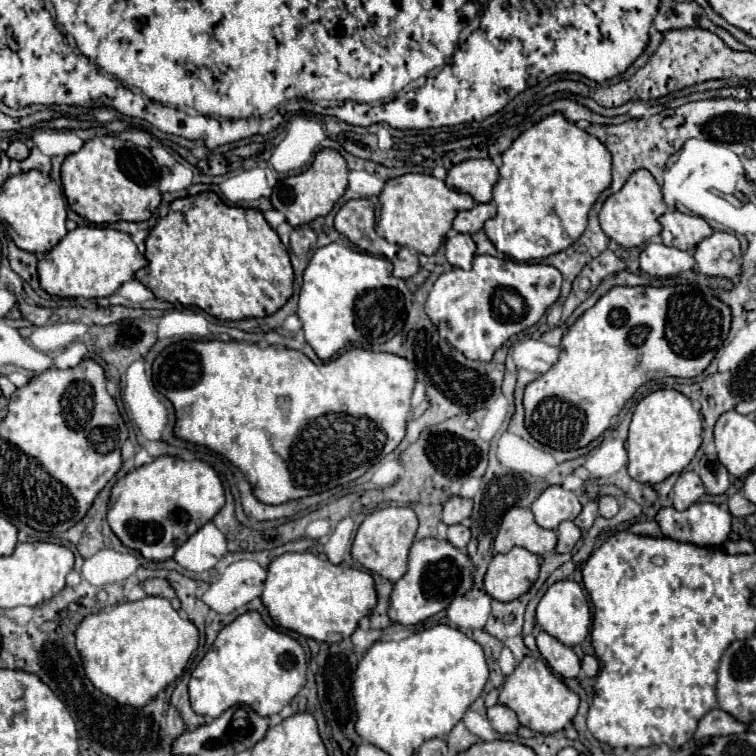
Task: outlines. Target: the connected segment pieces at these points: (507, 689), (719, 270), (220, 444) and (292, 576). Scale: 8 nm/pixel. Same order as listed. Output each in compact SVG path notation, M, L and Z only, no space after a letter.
M526 656L514 668L514 672L506 676L504 686L500 688L498 704L514 710L522 726L540 734L554 734L576 716L580 698L572 690L568 690L568 686L560 678L556 678L542 660Z
M714 232L702 240L694 252L696 270L704 276L736 280L740 276L740 242L734 234Z
M182 340L176 342L168 348L164 348L158 358L152 364L152 380L156 390L166 396L176 412L176 424L174 424L174 436L192 444L200 444L206 446L218 454L222 454L224 458L228 458L236 468L242 470L242 474L246 476L246 480L252 486L254 496L264 502L264 504L284 504L290 500L298 500L298 498L306 498L312 494L320 494L326 490L332 490L336 486L348 484L356 478L360 478L372 464L376 464L382 456L390 454L400 440L406 434L406 422L410 416L410 396L416 384L416 372L412 362L408 362L406 358L394 356L394 354L386 354L386 352L372 352L372 350L362 350L362 348L350 348L344 354L340 354L336 360L324 362L324 364L314 364L310 358L306 358L302 352L298 350L276 350L274 346L266 346L266 348L258 348L256 344L246 344L246 342L220 342L220 340L198 340L198 342L190 342L190 340Z
M288 552L270 562L268 578L262 592L262 604L266 606L274 624L284 630L298 632L316 642L340 642L358 628L358 620L362 616L370 614L376 604L376 590L372 576L364 570L342 570L340 566L330 564L324 556L316 556L312 552Z

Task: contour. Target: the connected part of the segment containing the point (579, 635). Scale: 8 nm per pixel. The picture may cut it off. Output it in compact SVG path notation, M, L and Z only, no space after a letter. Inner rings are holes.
M560 580L552 584L536 608L536 624L540 630L554 636L564 646L576 646L580 644L588 632L590 632L590 608L586 592L574 582L574 580Z

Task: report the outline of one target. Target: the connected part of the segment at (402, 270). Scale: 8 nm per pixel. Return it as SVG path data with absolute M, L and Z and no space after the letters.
M400 248L400 252L396 254L396 262L394 262L394 276L396 278L410 278L420 270L418 264L418 256L414 252L410 252L408 248Z

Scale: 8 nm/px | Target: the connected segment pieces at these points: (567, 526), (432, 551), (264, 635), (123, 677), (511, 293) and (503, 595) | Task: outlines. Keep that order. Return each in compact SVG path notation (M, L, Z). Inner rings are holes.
M562 522L558 528L558 546L556 546L556 552L560 554L566 554L566 552L572 552L572 548L576 546L576 542L580 540L580 528L574 524L574 522Z
M434 538L416 540L410 548L408 570L394 584L390 594L388 616L392 622L410 626L424 622L426 618L442 612L454 596L462 596L472 588L472 560L466 552L454 548L450 542L440 542Z
M246 612L224 626L190 676L192 710L204 718L218 718L234 704L244 704L260 716L278 714L306 684L306 654L288 634L268 626L258 612Z
M160 596L122 602L108 612L90 614L80 622L74 636L84 672L94 688L124 706L136 708L146 706L158 692L172 684L198 648L196 626L184 620Z
M474 256L472 270L452 268L450 272L442 274L426 300L426 314L438 328L438 334L446 338L456 350L460 350L470 360L490 362L494 352L514 334L534 326L550 304L554 304L560 296L562 274L554 266L546 264L520 264L512 260L500 260L494 256Z
M514 546L510 552L494 556L484 574L484 590L498 602L512 602L530 590L538 570L538 556Z

